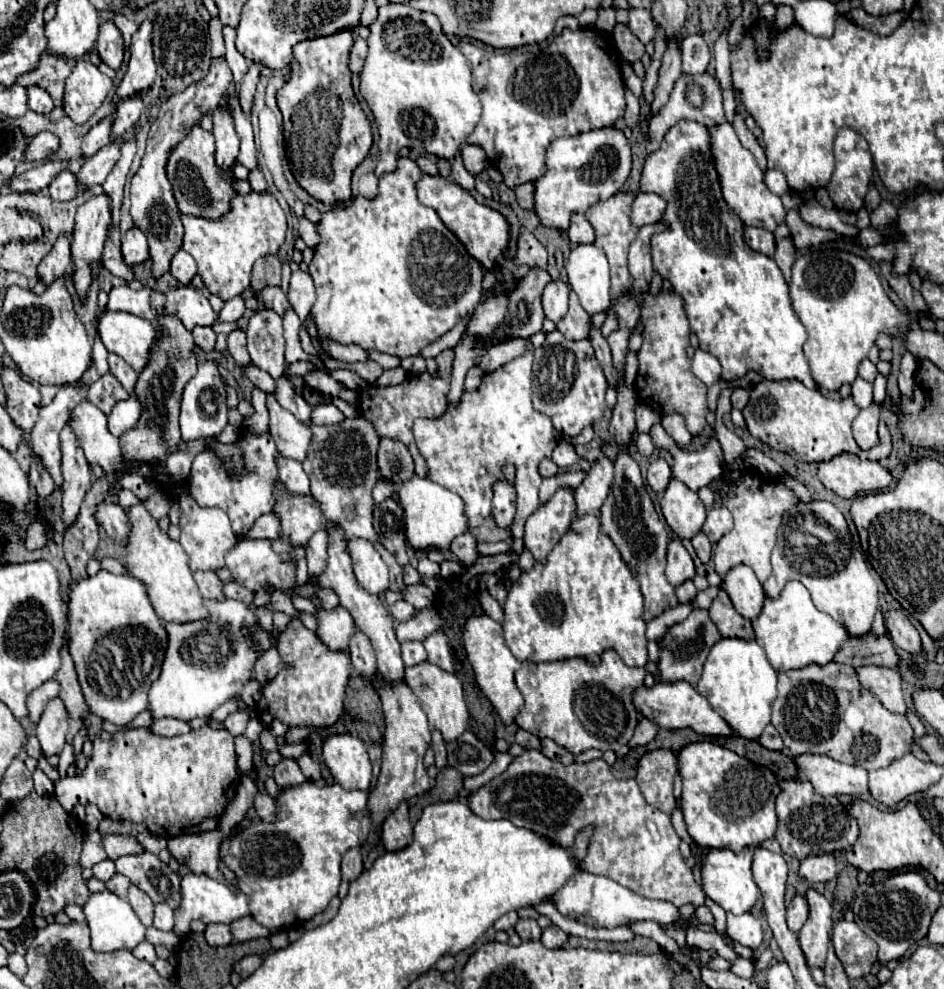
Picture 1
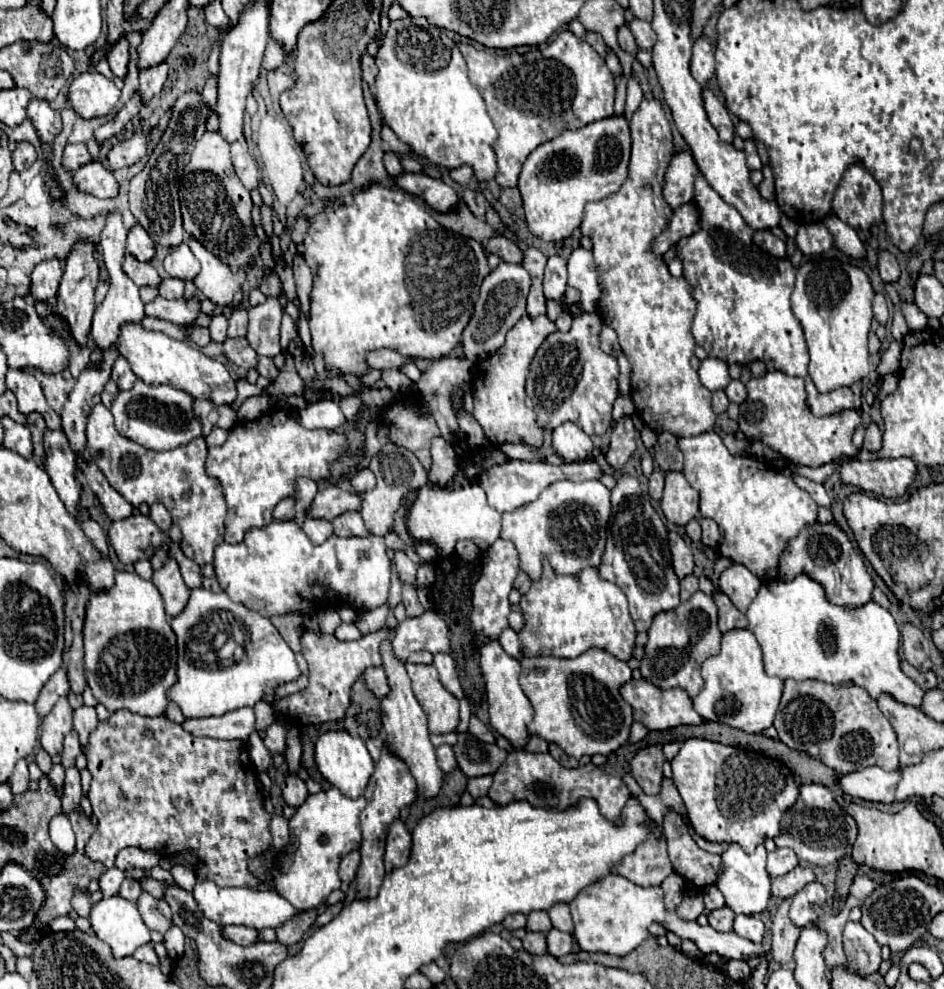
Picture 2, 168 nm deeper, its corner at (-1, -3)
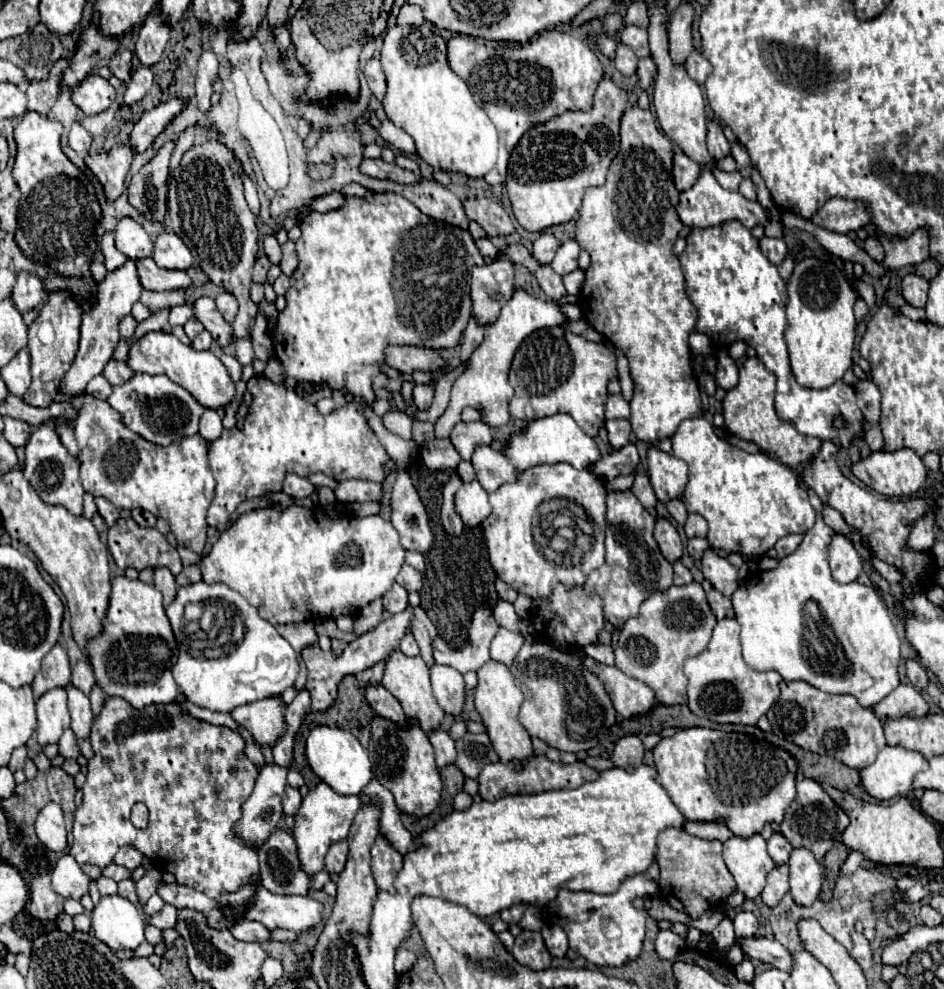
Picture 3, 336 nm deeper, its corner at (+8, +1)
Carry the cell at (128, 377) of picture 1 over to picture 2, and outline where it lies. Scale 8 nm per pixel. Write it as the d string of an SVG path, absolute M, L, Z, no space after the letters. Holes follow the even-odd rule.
M121 356L121 358L117 358L117 362L113 364L111 380L119 386L119 390L131 390L131 388L133 388L133 384L135 384L137 376L133 374L133 370L131 370L129 362L127 362L123 356Z

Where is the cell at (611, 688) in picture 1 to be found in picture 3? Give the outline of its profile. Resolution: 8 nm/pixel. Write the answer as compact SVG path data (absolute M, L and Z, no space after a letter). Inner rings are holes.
M526 640L514 664L510 666L516 686L524 694L520 722L530 736L562 752L590 750L598 744L604 730L616 724L616 710L604 684L584 666L582 656L564 654L548 644Z

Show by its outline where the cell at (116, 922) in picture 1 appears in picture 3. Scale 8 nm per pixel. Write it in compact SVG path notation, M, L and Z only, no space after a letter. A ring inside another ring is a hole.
M118 894L102 896L92 910L92 930L94 930L94 936L102 940L106 946L110 946L114 952L124 948L136 950L144 942L144 916L142 912L138 912L138 908L130 900Z

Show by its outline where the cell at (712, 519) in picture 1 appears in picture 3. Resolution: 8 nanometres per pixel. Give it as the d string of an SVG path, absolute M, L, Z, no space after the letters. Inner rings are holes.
M690 514L688 520L686 520L684 530L686 530L686 536L688 536L688 538L694 538L694 536L706 538L706 534L708 534L708 524L706 524L706 520L704 520L700 514Z

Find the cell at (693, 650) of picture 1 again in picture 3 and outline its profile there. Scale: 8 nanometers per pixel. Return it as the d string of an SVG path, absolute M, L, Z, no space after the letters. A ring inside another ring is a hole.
M698 582L670 586L666 592L656 592L644 600L640 614L624 624L614 650L616 666L624 674L648 684L656 692L660 704L686 704L688 678L684 676L684 662L706 650L714 626L716 618Z

